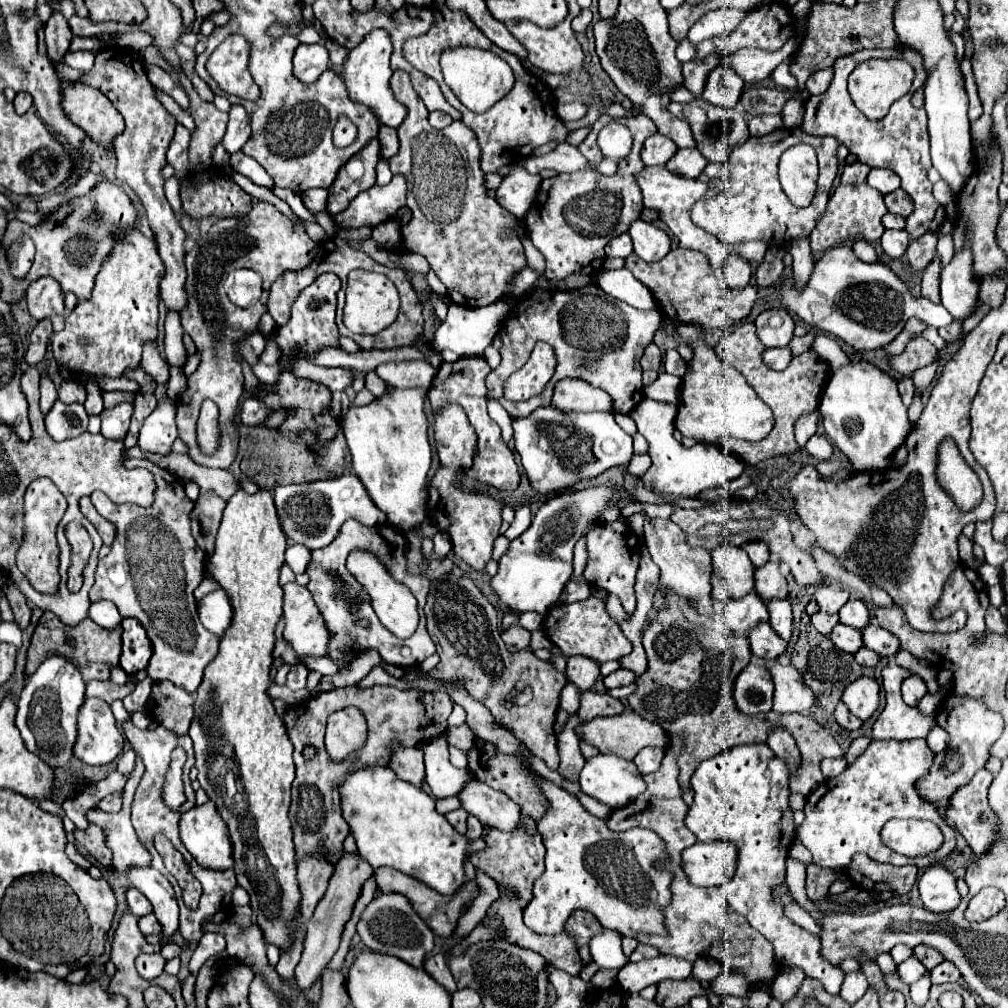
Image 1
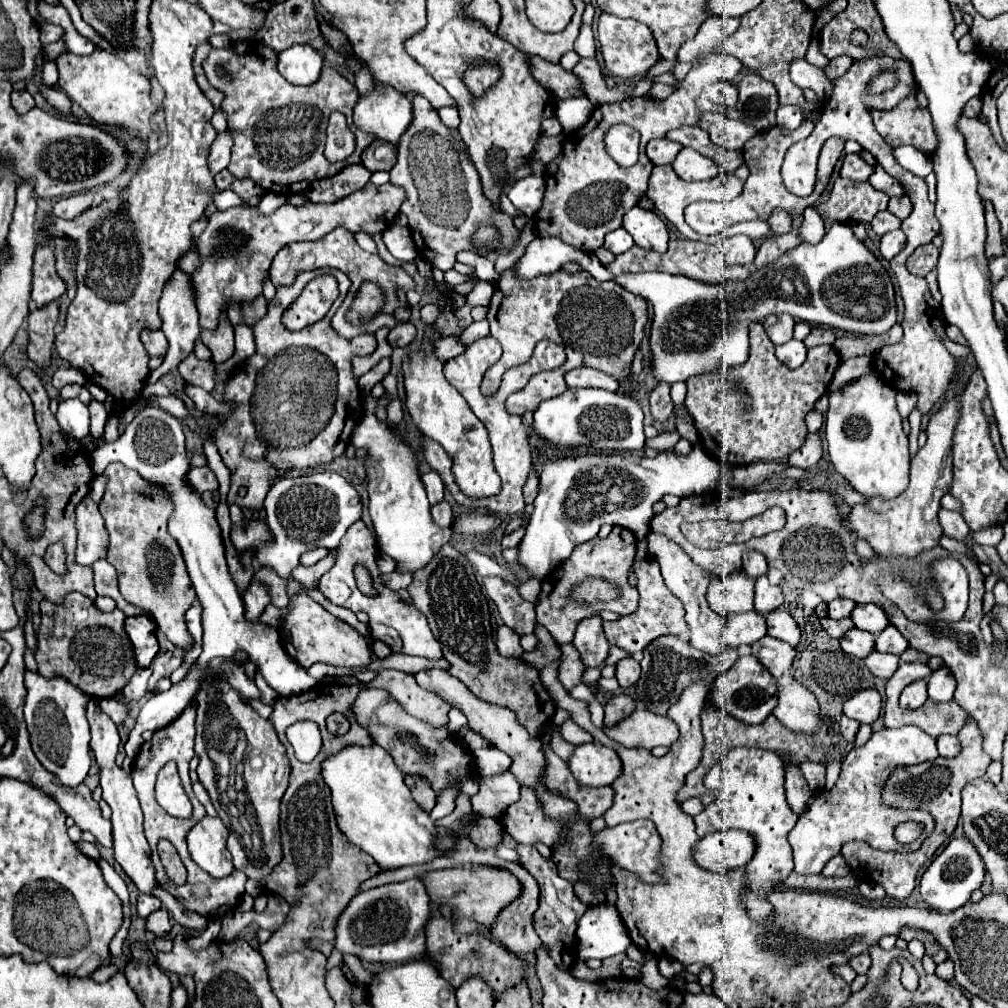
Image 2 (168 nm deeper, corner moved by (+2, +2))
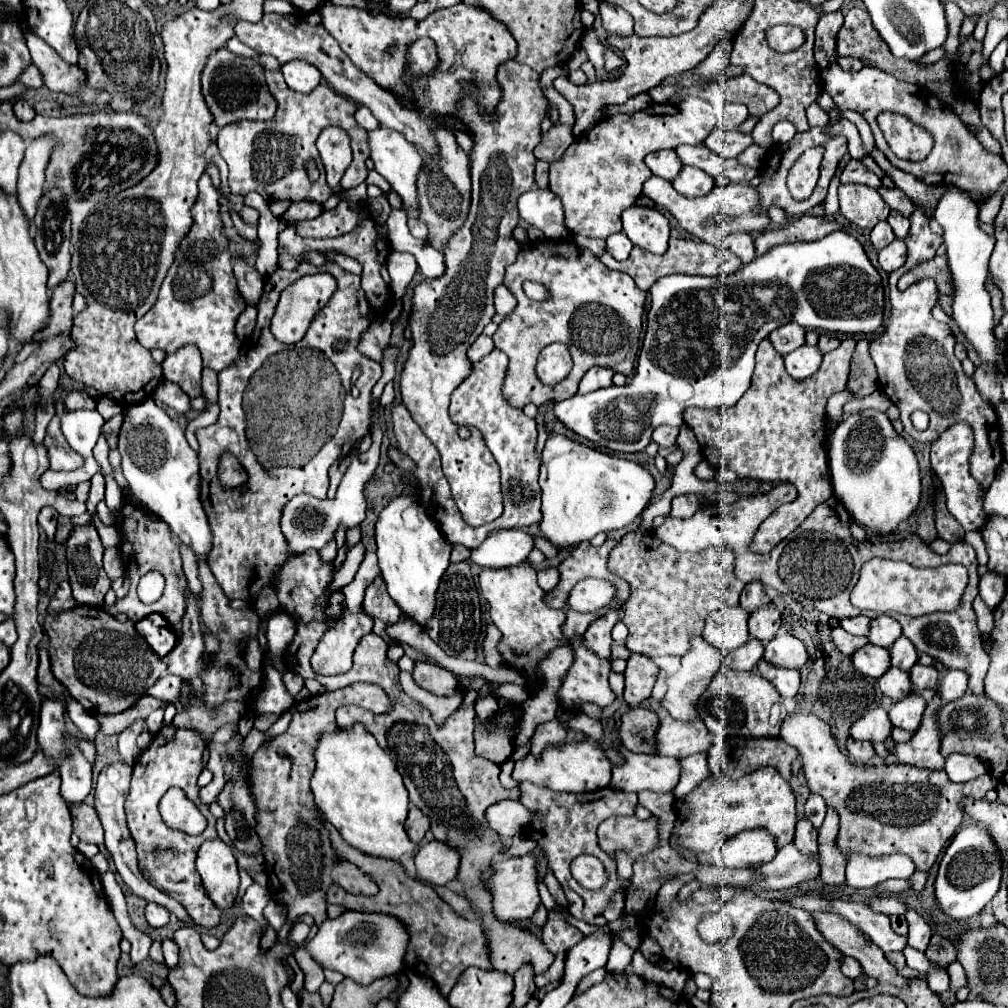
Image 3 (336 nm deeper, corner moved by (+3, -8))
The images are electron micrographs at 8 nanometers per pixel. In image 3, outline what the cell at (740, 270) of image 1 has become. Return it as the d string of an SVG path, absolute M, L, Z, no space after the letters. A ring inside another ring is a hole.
M740 232L740 234L730 234L722 240L722 246L732 250L736 256L740 256L740 260L744 264L752 262L752 258L756 258L756 252L754 252L754 238L752 234L748 232Z

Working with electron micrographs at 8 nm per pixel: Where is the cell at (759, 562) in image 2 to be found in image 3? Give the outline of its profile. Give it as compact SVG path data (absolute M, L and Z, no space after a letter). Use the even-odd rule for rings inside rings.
M750 582L744 586L742 590L742 596L740 596L740 606L746 610L746 612L754 612L754 610L760 610L764 606L770 604L770 598L764 594L760 582Z

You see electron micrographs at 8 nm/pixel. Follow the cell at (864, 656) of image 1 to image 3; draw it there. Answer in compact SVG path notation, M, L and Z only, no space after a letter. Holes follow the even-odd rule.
M890 668L888 674L884 674L884 678L878 680L878 684L880 684L880 690L886 696L890 696L894 702L898 702L900 698L906 698L908 694L914 692L910 672L904 672L900 668Z

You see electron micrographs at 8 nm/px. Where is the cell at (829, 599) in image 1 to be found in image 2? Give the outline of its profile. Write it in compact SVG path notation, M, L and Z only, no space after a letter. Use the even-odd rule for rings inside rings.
M835 598L827 606L829 606L827 616L833 618L833 620L841 620L841 618L847 618L849 616L849 612L855 608L855 602L853 600L847 600L847 598Z

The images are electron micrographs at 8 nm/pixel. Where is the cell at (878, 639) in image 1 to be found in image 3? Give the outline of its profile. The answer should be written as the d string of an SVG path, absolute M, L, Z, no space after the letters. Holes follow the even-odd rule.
M906 636L896 640L896 646L890 648L890 654L892 654L892 666L900 670L910 670L918 660L918 652Z

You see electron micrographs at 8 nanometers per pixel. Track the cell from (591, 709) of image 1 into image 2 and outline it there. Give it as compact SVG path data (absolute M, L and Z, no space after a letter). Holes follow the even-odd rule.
M617 694L607 700L603 722L605 722L605 726L613 726L619 720L623 720L625 716L629 716L633 710L635 710L635 700L627 694Z

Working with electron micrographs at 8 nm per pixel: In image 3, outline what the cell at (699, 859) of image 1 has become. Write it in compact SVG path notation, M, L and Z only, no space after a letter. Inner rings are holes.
M746 830L724 844L722 858L728 868L754 868L770 862L776 852L776 838L768 830Z

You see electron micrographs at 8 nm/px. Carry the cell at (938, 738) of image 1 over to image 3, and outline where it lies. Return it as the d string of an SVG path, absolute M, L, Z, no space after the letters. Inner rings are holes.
M952 754L952 756L948 756L944 770L952 782L968 782L968 780L974 780L974 778L982 776L984 772L988 772L988 766L984 766L978 758Z

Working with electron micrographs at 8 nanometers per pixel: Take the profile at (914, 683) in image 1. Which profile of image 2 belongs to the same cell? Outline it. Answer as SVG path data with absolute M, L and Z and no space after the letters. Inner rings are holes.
M917 680L913 684L909 684L903 692L901 692L901 708L919 708L923 702L927 700L927 682L925 680Z

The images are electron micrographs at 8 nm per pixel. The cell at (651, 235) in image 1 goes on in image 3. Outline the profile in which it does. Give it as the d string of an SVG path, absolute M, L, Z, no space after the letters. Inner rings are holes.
M630 206L622 212L622 224L632 244L652 254L664 254L668 250L670 224L660 210L648 206Z

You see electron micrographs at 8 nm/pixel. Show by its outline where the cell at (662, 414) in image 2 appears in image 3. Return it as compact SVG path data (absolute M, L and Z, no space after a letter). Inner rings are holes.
M658 426L652 434L652 440L656 444L660 444L662 448L672 448L676 446L676 438L678 438L678 430L672 426Z

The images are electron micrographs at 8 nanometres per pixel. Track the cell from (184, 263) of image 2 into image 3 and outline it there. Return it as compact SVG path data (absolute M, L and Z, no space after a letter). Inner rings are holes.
M208 174L198 182L200 194L192 206L192 228L182 238L174 262L162 282L156 304L134 324L136 338L144 348L162 348L168 354L184 344L196 344L202 352L206 368L220 372L232 366L240 356L240 340L234 332L238 316L244 312L246 302L238 294L236 278L232 272L232 254L220 218L218 190Z

